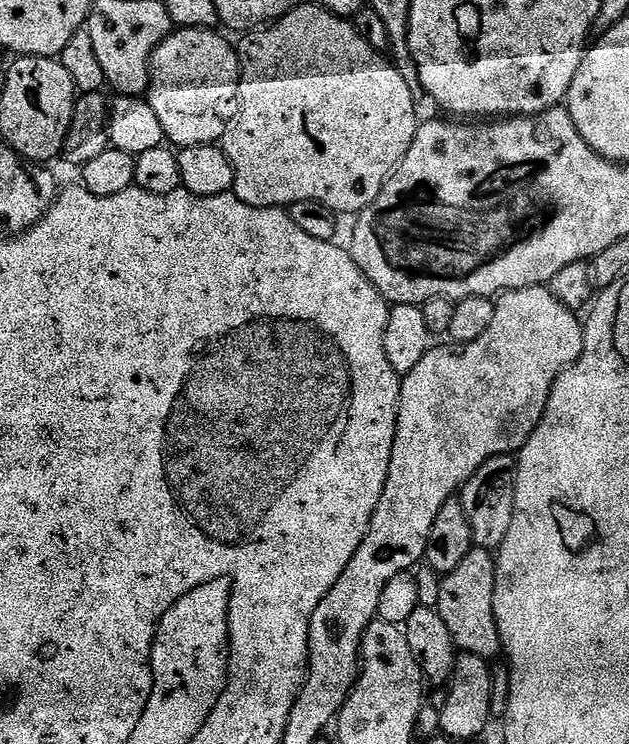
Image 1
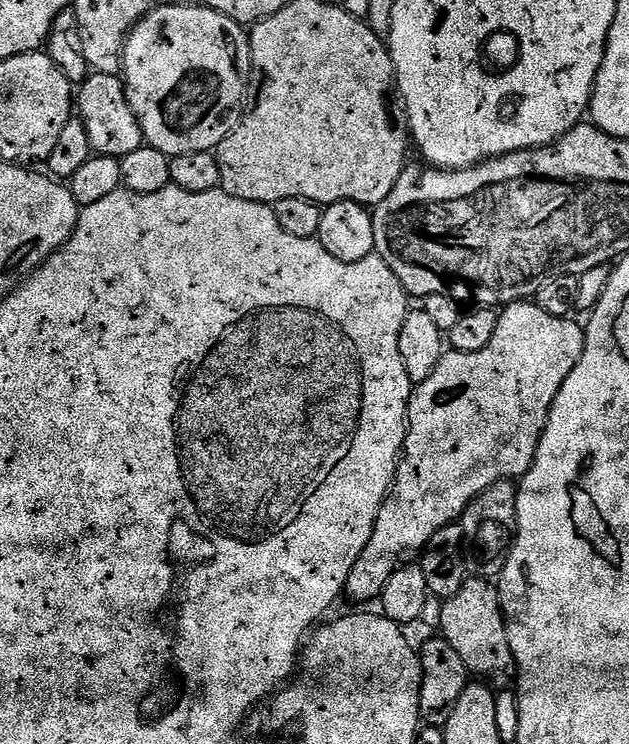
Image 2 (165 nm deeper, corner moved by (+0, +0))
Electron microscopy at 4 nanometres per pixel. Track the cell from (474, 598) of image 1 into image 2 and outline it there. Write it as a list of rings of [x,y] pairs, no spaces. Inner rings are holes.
[[[469,578],[462,590],[444,601],[439,631],[443,639],[458,650],[458,658],[473,677],[483,678],[489,685],[504,684],[513,679],[516,663],[504,625],[504,611],[500,605],[500,589],[491,579]]]

